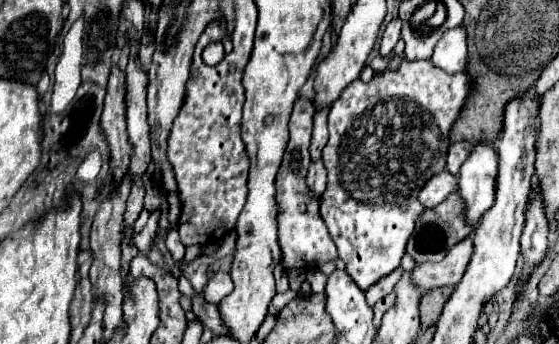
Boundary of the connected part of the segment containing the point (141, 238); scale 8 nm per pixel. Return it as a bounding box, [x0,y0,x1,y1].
[130,212,160,256]

